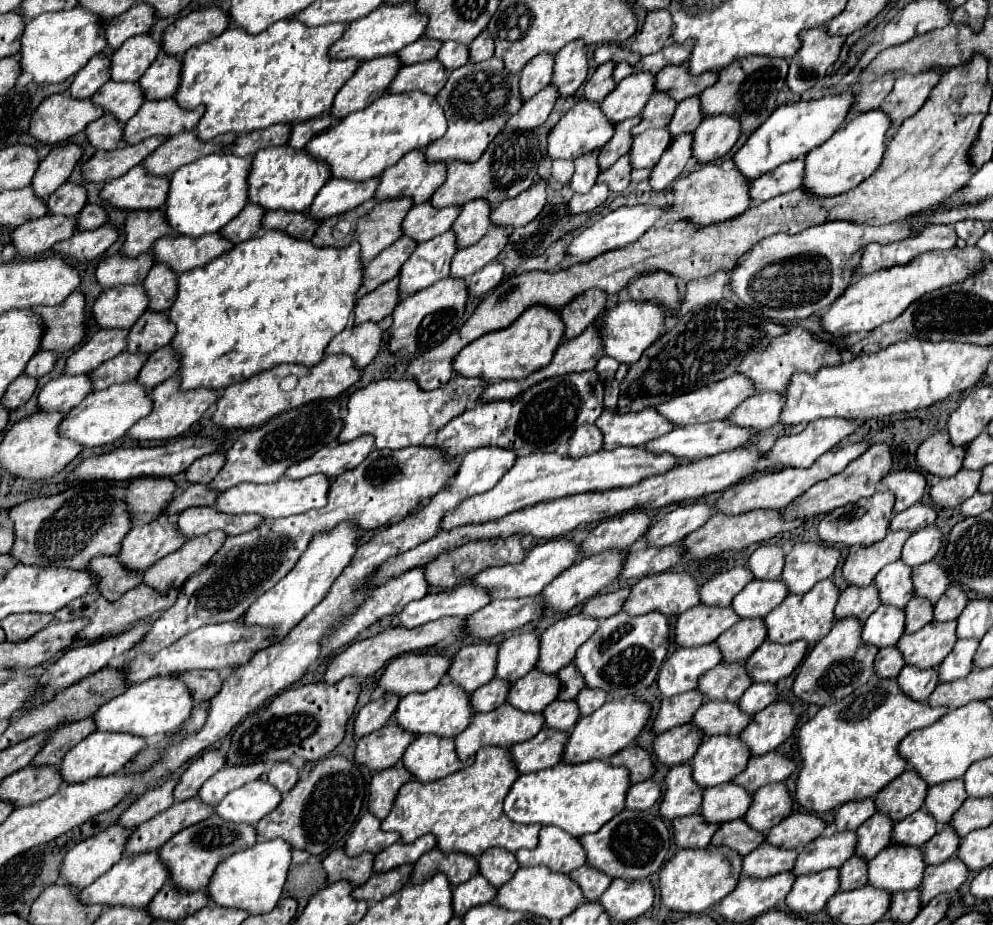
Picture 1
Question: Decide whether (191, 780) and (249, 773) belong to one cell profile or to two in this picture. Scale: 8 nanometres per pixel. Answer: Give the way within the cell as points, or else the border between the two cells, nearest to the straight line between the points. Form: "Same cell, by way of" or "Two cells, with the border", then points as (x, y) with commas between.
Two cells, with the border (197, 795), (201, 786), (226, 765)

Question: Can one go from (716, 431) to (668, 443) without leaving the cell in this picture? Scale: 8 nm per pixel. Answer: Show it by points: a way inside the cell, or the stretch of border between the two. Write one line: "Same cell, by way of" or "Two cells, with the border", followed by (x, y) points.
Same cell, by way of (681, 447)

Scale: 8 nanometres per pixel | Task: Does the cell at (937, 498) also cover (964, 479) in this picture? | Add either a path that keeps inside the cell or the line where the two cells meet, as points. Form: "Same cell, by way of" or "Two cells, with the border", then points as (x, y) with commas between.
Same cell, by way of (953, 495)

